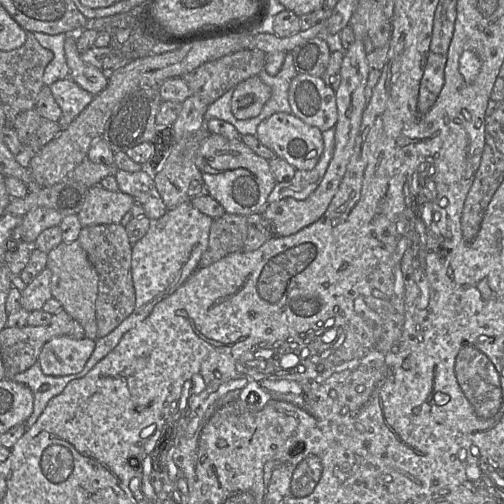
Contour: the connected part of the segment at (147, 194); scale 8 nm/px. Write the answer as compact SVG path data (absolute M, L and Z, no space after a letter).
M118 169L115 178L119 190L139 201L149 219L161 218L168 210L154 184L153 175L146 169L128 172Z

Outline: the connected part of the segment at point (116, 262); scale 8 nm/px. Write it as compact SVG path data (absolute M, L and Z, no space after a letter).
M121 223L82 227L78 242L98 274L96 321L98 338L102 338L112 332L135 308L135 288L132 280L133 245Z

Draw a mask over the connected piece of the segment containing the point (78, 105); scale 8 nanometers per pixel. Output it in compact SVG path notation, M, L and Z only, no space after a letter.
M70 77L58 80L49 87L55 101L62 110L62 122L64 125L71 123L95 97L81 88Z

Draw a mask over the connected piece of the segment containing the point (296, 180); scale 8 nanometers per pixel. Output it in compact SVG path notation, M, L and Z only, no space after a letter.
M335 128L322 132L323 152L315 167L311 170L296 170L288 182L276 182L268 196L266 204L292 197L306 199L319 185L333 156L335 147Z

